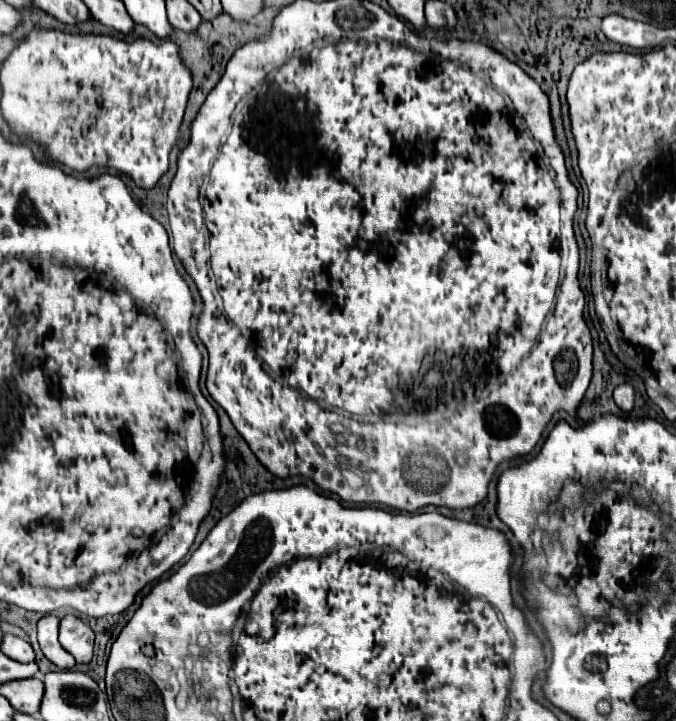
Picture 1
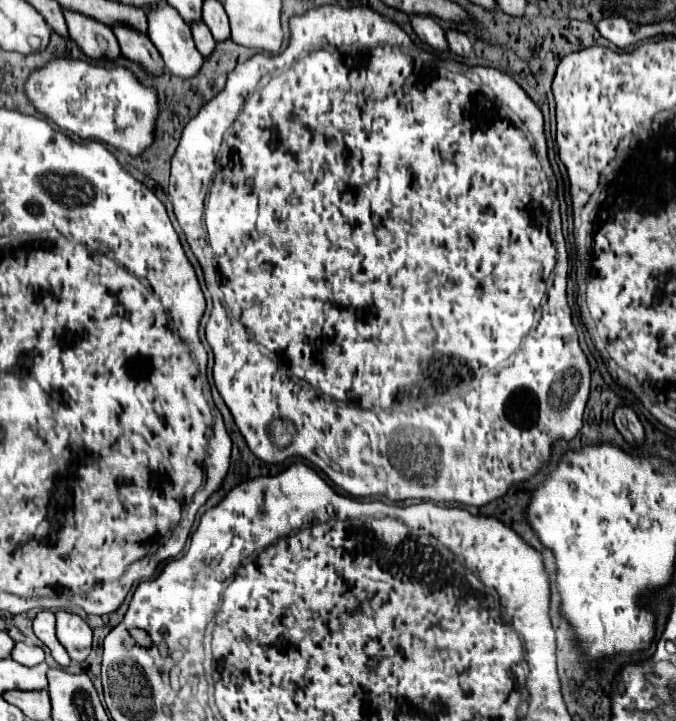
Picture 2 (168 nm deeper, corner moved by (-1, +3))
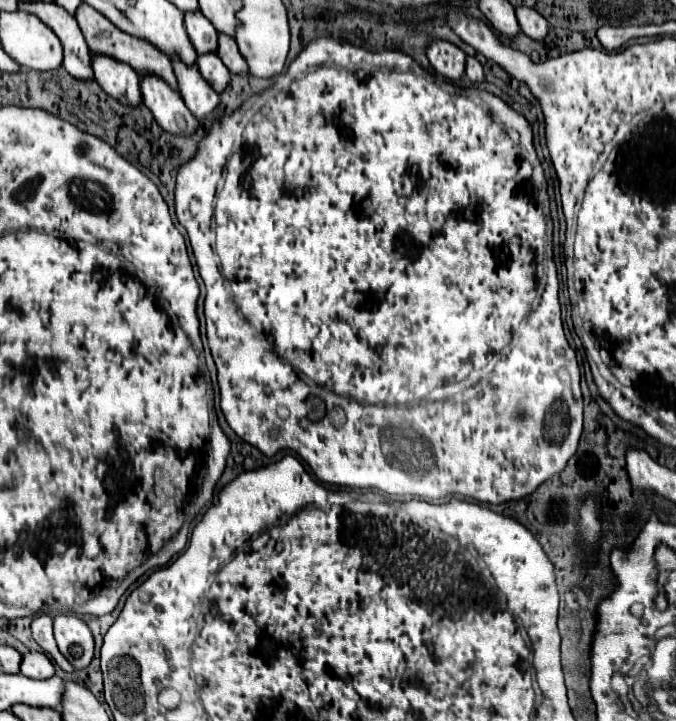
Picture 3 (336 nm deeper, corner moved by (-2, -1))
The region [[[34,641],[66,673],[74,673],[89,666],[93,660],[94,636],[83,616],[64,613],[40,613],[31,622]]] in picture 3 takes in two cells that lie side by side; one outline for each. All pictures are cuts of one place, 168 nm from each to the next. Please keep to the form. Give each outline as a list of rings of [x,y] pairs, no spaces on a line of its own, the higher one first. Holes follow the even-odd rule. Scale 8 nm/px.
[[[40,613],[36,615],[31,622],[31,631],[33,633],[34,641],[47,653],[48,656],[58,664],[66,673],[74,673],[75,669],[67,657],[59,651],[54,638],[54,617],[53,614]]]
[[[56,613],[53,617],[54,638],[59,651],[75,671],[89,666],[94,657],[94,636],[83,616]]]

